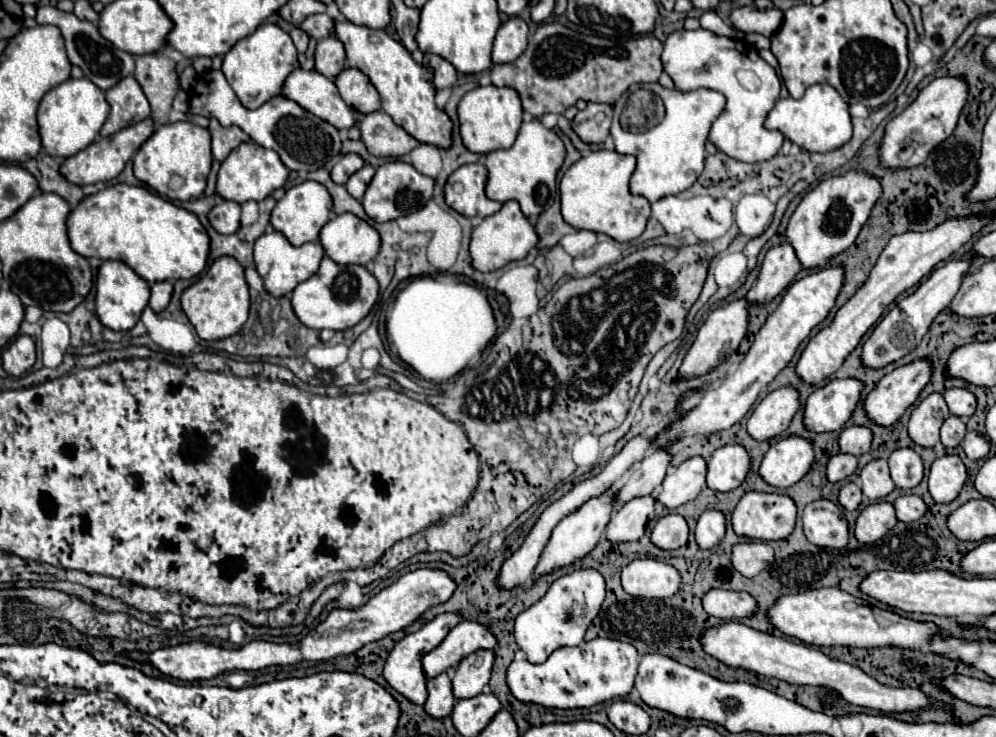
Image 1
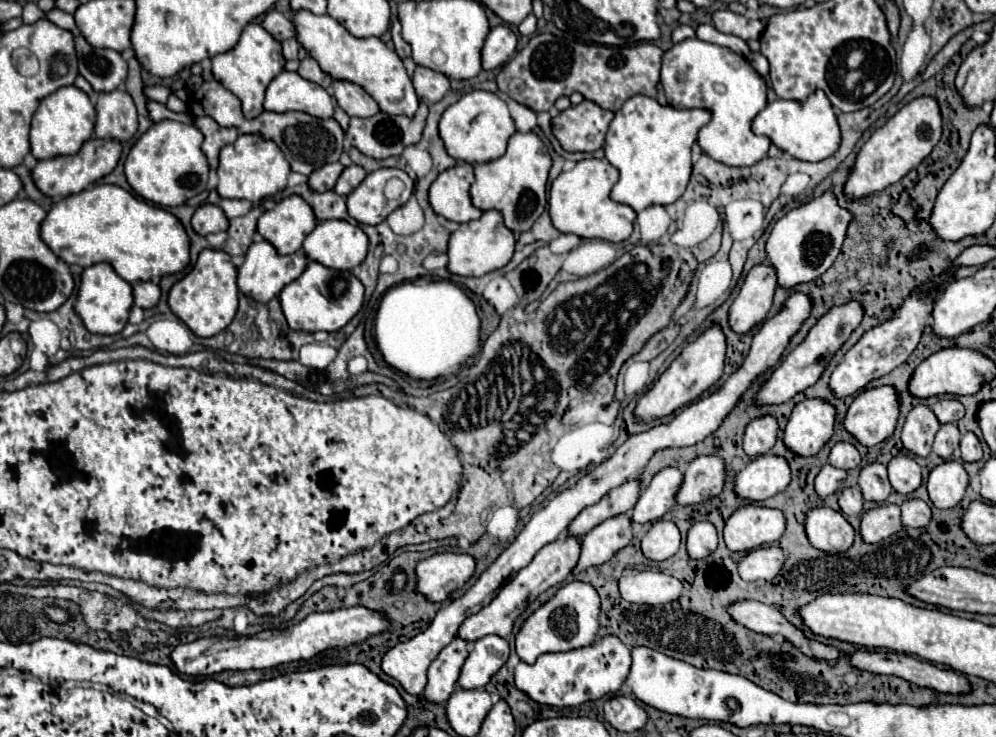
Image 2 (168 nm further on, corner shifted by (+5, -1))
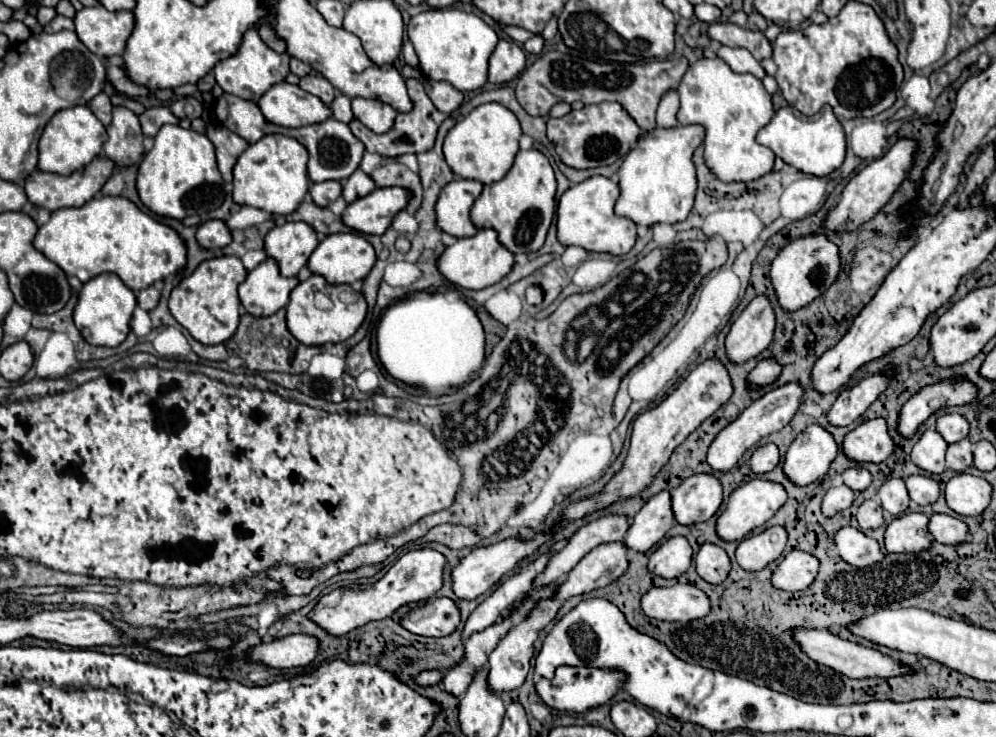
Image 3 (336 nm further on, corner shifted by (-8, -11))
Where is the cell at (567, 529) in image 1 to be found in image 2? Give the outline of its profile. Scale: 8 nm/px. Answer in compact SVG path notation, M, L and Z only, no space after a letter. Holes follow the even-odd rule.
M562 536L560 540L544 546L536 556L534 560L522 568L510 582L506 582L498 596L488 604L484 606L480 612L468 616L464 620L464 624L460 626L458 630L458 636L460 638L468 638L468 642L472 640L478 640L482 636L488 636L488 634L498 634L502 638L508 638L512 634L512 628L514 628L514 620L544 592L548 590L550 586L554 584L560 584L564 582L570 572L572 572L572 566L576 566L576 558L580 556L580 542L576 538L570 538L570 536Z

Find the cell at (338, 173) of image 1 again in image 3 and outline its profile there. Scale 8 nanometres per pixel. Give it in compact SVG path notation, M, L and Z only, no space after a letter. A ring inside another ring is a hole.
M327 180L327 182L313 184L313 188L311 188L309 194L311 194L311 198L313 198L313 202L315 202L317 206L329 206L331 202L335 202L335 200L339 198L341 190L343 190L341 182L337 182L337 180Z

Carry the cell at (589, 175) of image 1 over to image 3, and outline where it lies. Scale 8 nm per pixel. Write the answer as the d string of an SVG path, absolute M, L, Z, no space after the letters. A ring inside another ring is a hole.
M593 176L573 184L557 204L557 238L565 246L581 246L589 252L607 252L613 256L627 254L637 240L637 224L613 212L619 198L619 184L605 176Z

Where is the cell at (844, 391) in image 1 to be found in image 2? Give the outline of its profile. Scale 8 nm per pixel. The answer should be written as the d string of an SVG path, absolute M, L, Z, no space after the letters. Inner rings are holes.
M818 398L796 404L784 428L784 444L796 456L816 456L830 440L836 410Z

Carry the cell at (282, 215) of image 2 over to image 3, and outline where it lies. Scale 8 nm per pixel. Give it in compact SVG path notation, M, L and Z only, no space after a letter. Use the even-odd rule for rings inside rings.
M285 222L283 226L269 230L265 236L265 252L279 262L283 276L297 276L317 244L319 238L313 228L301 222Z

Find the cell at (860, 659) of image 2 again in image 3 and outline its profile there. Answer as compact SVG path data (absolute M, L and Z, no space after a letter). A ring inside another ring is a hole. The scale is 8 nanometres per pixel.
M791 628L791 636L793 642L799 644L799 648L815 662L821 666L827 666L847 678L891 678L891 676L901 676L901 674L913 674L917 672L915 668L893 660L891 656L875 650L875 648L867 648L861 644L853 644L849 640L841 640L839 636L833 636L827 630L809 630L809 628Z

